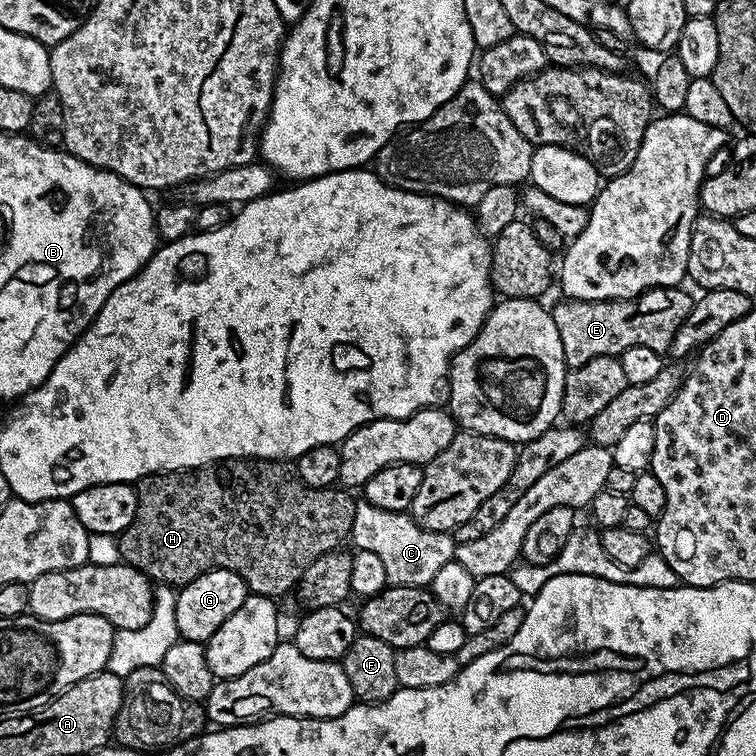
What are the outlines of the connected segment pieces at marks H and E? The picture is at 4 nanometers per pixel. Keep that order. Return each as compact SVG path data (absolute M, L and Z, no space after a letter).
M237 458L235 460L221 460L214 464L204 464L201 468L189 468L182 472L157 472L154 476L143 476L135 485L135 489L138 498L138 510L134 514L134 522L130 522L130 526L126 526L126 530L120 533L118 537L120 560L123 563L138 569L149 580L160 586L183 586L202 574L212 572L216 568L225 568L238 574L238 578L242 578L242 582L246 582L249 593L269 598L280 598L283 592L288 592L291 588L293 591L313 562L328 552L337 551L343 545L340 543L349 539L354 522L354 510L357 505L357 501L351 500L347 496L349 493L343 487L315 488L314 486L306 486L306 482L302 482L302 478L297 474L295 467L283 460Z
M683 287L650 288L629 300L569 300L551 305L554 326L562 337L562 354L568 368L577 368L590 358L619 357L630 346L650 346L650 350L664 354L672 344L678 326L690 314L693 297L683 292Z

